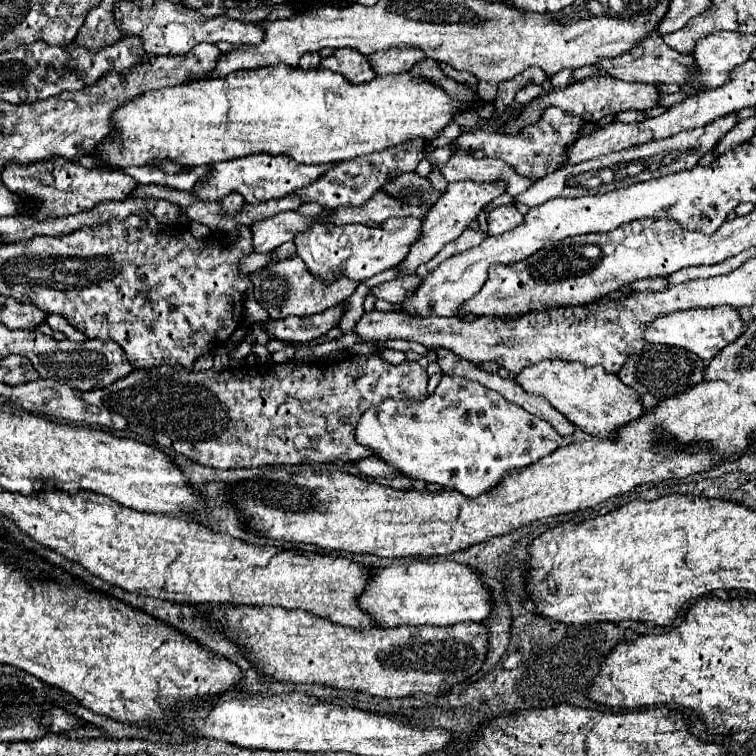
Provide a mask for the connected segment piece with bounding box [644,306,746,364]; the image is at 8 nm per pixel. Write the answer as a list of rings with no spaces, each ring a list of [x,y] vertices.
[[[718,306],[718,308],[698,308],[698,310],[686,310],[686,312],[672,312],[668,316],[656,318],[644,332],[646,340],[652,344],[668,344],[668,346],[678,346],[684,350],[694,352],[698,358],[702,358],[706,364],[730,342],[734,342],[742,332],[746,324],[740,318],[736,308],[730,306]]]

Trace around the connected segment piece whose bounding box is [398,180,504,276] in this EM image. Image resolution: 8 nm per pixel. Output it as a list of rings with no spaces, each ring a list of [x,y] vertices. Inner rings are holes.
[[[470,180],[450,184],[450,188],[446,190],[446,194],[424,216],[420,238],[410,246],[408,256],[398,264],[400,276],[404,276],[404,274],[416,274],[416,270],[418,270],[420,264],[426,264],[428,260],[432,260],[438,250],[442,250],[448,242],[456,240],[464,230],[468,230],[470,224],[478,218],[480,210],[488,202],[492,202],[496,196],[500,196],[502,192],[504,192],[504,184],[486,184],[486,182],[470,182]]]

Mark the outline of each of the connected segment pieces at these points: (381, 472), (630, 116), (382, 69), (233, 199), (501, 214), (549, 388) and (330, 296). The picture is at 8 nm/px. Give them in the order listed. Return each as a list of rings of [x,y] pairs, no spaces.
[[[368,456],[368,458],[360,460],[360,462],[356,462],[356,468],[360,470],[360,474],[372,476],[372,478],[378,478],[378,476],[384,476],[384,478],[404,478],[396,468],[392,468],[390,464],[386,464],[378,456]]]
[[[628,110],[628,112],[620,112],[616,116],[618,122],[642,122],[642,120],[648,120],[648,116],[644,112],[638,112],[638,110]]]
[[[390,48],[384,52],[376,52],[370,58],[372,68],[376,70],[378,76],[384,74],[400,74],[406,70],[412,70],[412,66],[416,66],[418,62],[426,60],[424,52],[418,48]]]
[[[230,194],[230,196],[224,196],[222,198],[222,208],[224,208],[224,212],[228,212],[228,214],[232,214],[232,212],[238,212],[240,208],[242,208],[242,204],[244,204],[244,200],[242,200],[242,196],[238,196],[238,194]]]
[[[514,204],[498,206],[498,208],[490,210],[488,216],[486,216],[486,222],[488,222],[488,234],[490,234],[490,236],[504,234],[504,232],[516,228],[518,224],[522,224],[522,220],[524,220],[524,216],[516,210]]]
[[[544,360],[536,366],[524,368],[520,374],[514,376],[514,382],[518,382],[524,392],[546,398],[574,426],[596,438],[614,438],[620,424],[628,424],[630,420],[636,420],[644,414],[644,408],[638,402],[638,392],[622,384],[616,374],[606,374],[606,370],[598,366],[586,368],[578,362]]]
[[[286,258],[286,260],[272,260],[266,268],[256,270],[250,274],[250,280],[254,284],[254,298],[256,302],[266,308],[266,312],[270,314],[272,320],[278,318],[286,318],[286,316],[312,316],[312,314],[320,314],[328,308],[334,308],[338,304],[342,304],[344,300],[350,298],[350,294],[356,290],[358,282],[346,280],[344,276],[340,276],[340,280],[332,282],[332,284],[322,284],[320,280],[316,280],[306,264],[298,258]]]

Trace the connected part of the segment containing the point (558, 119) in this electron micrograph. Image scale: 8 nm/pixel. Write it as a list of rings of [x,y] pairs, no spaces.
[[[546,108],[546,112],[542,114],[540,124],[524,128],[518,136],[506,136],[506,134],[500,134],[500,132],[480,130],[480,128],[466,130],[456,140],[446,144],[444,148],[434,148],[432,152],[428,152],[426,158],[428,158],[430,164],[438,166],[438,164],[446,164],[456,150],[472,154],[472,152],[482,148],[486,156],[502,158],[504,162],[514,166],[518,174],[524,174],[524,176],[546,176],[546,174],[554,172],[556,168],[560,168],[564,164],[562,162],[564,160],[564,150],[566,150],[566,146],[570,146],[578,138],[578,130],[582,128],[582,124],[584,122],[578,120],[578,116],[570,116],[570,114],[562,112],[560,108]]]

